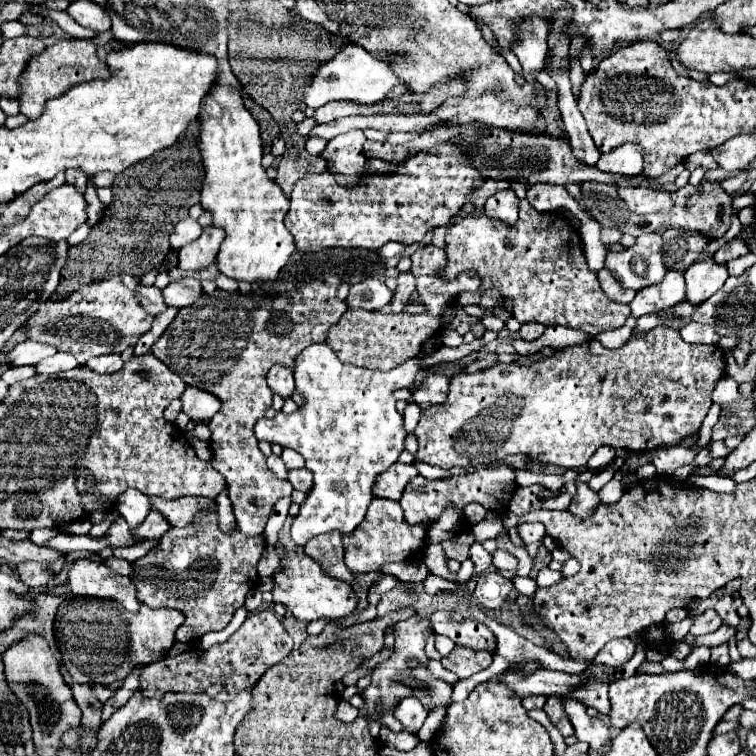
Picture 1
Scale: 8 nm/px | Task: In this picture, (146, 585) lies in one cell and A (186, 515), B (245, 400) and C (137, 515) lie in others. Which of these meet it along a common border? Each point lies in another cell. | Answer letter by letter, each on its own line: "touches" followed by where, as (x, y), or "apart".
A: touches (193, 519)
B: touches (246, 534)
C: apart

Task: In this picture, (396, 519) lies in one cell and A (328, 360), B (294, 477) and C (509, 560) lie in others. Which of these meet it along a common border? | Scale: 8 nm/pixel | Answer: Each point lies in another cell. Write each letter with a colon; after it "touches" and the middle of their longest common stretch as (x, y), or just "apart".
A: touches (362, 520)
B: apart
C: apart

